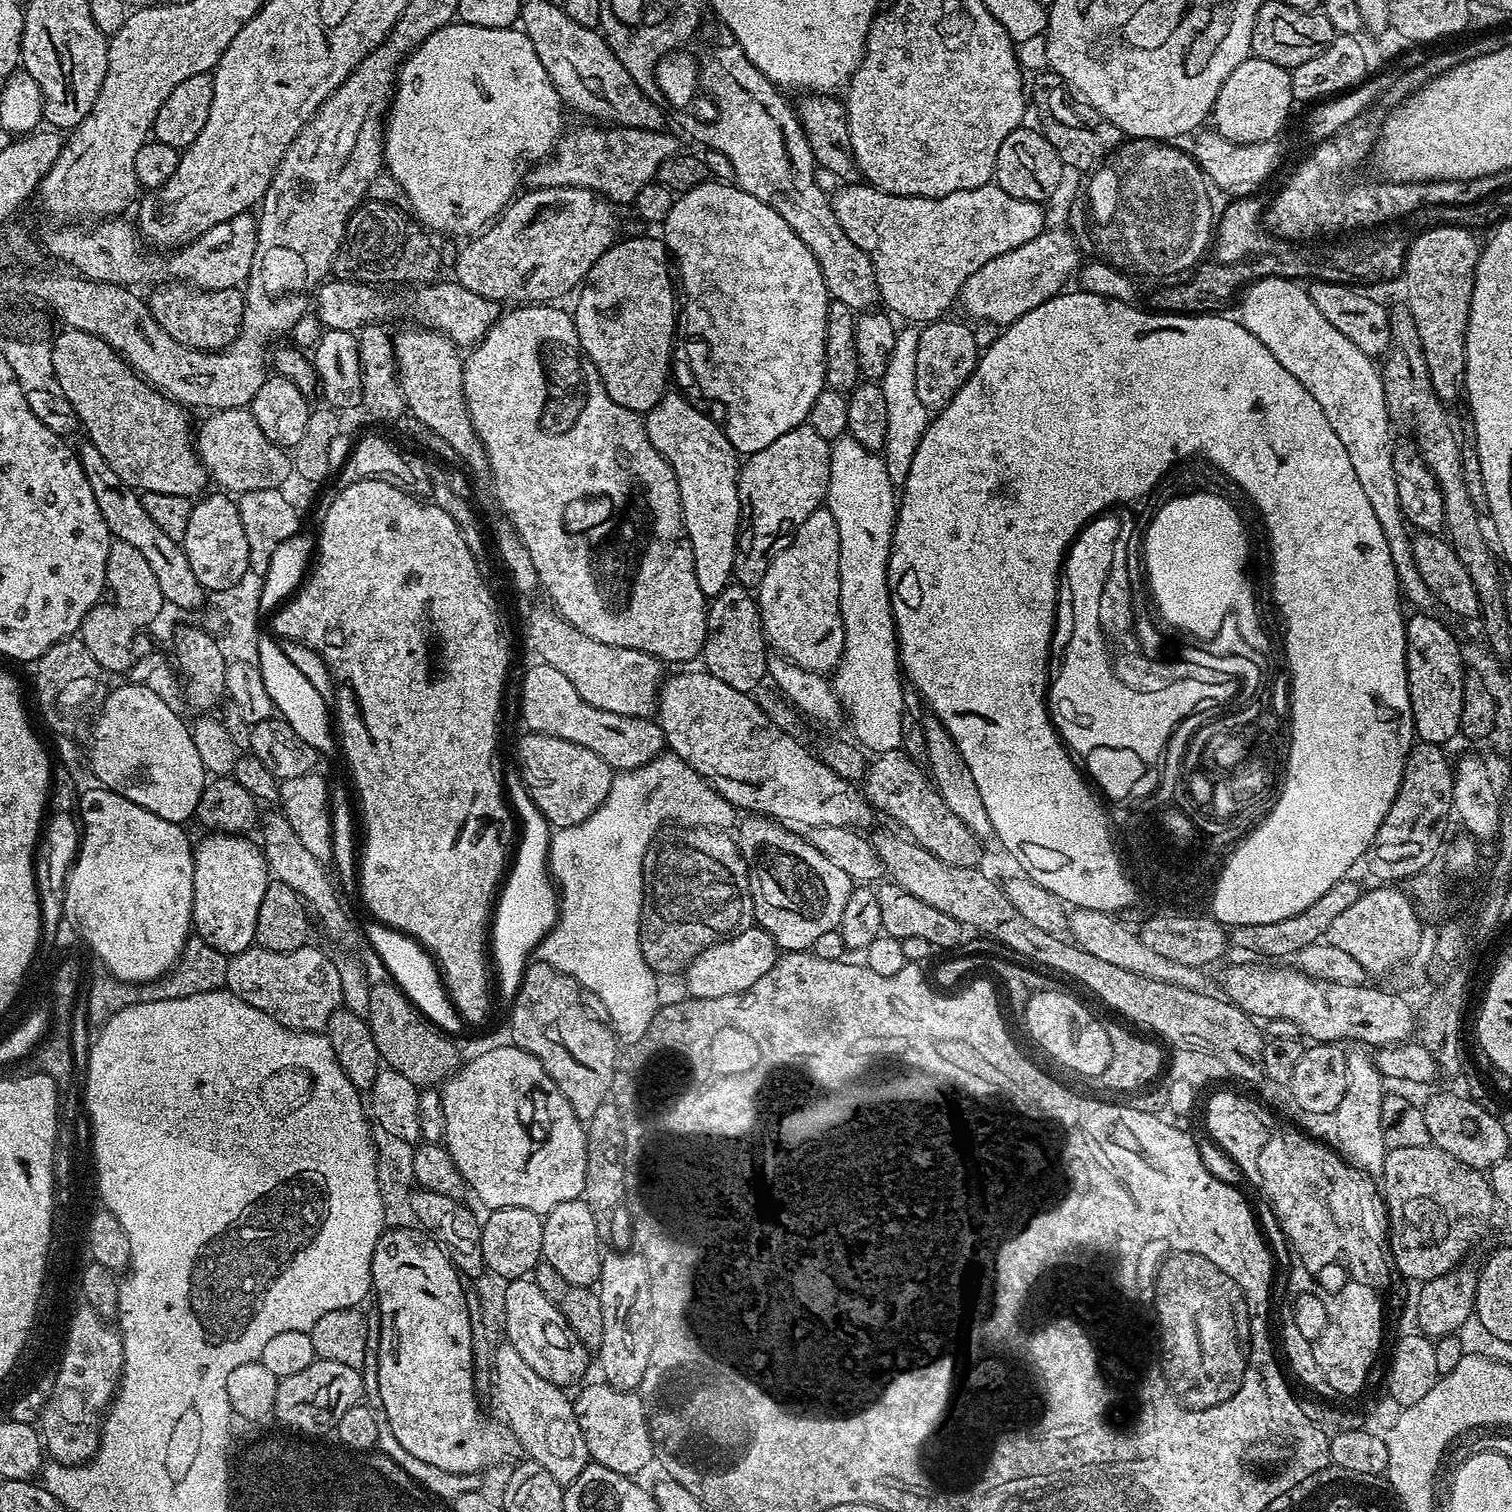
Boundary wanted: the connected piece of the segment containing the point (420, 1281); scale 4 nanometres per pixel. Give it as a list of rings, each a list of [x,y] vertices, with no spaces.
[[[389,1227],[374,1250],[372,1282],[376,1308],[380,1311],[380,1341],[374,1344],[376,1388],[384,1407],[383,1423],[402,1450],[408,1450],[415,1458],[432,1466],[448,1470],[457,1459],[466,1422],[474,1418],[467,1399],[468,1363],[474,1359],[472,1319],[468,1313],[466,1288],[460,1285],[462,1278],[447,1253],[423,1231],[412,1228]]]

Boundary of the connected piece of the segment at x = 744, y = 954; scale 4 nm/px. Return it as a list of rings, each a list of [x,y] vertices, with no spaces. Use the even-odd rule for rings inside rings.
[[[759,926],[747,928],[745,932],[731,936],[729,940],[720,940],[709,948],[703,948],[697,956],[687,961],[683,969],[683,995],[693,1000],[737,996],[754,986],[754,982],[758,982],[758,978],[762,978],[766,970],[775,966],[777,959],[778,949],[768,931]]]

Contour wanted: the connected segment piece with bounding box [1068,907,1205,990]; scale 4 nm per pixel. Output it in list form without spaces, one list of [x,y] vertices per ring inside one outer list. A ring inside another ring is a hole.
[[[1073,907],[1068,912],[1068,932],[1082,951],[1094,954],[1094,958],[1102,958],[1102,962],[1111,962],[1114,966],[1122,966],[1123,969],[1134,970],[1148,978],[1158,978],[1160,982],[1170,982],[1183,988],[1200,990],[1205,987],[1201,969],[1182,966],[1182,962],[1170,962],[1170,958],[1154,954],[1154,950],[1150,950],[1136,932],[1132,933],[1122,921],[1116,919],[1120,918],[1110,912]]]

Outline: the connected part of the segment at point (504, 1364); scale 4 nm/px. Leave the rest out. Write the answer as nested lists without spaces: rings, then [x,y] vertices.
[[[507,1342],[500,1345],[494,1369],[494,1396],[500,1399],[502,1415],[508,1419],[512,1431],[517,1434],[527,1459],[546,1466],[559,1484],[569,1485],[590,1463],[586,1442],[577,1422],[573,1401],[559,1384],[551,1384],[542,1374],[534,1374],[526,1366],[526,1358]]]

